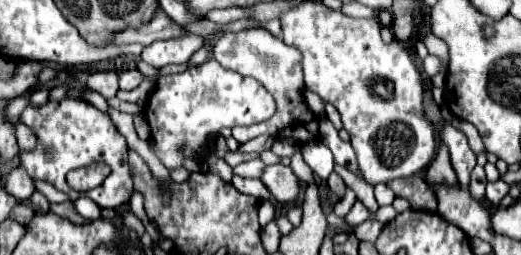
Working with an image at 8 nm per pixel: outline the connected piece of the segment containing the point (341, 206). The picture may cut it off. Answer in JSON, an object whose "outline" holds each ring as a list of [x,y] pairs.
{"outline":[[[347,189],[345,197],[343,197],[339,203],[335,203],[335,207],[333,207],[333,213],[335,213],[337,217],[345,217],[345,215],[349,213],[349,209],[353,207],[353,203],[355,203],[355,193],[353,193],[351,189]]]}

